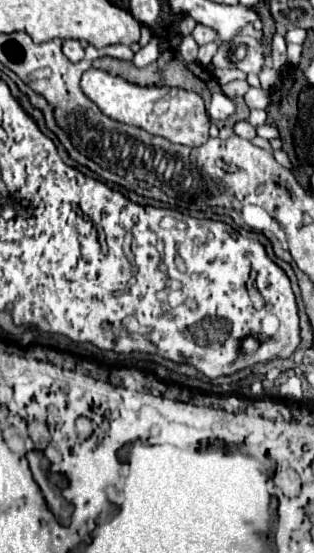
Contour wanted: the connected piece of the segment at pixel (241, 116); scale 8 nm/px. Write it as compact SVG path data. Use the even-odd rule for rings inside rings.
M239 97L239 101L235 101L235 105L237 105L237 109L235 109L235 113L231 115L231 121L223 121L223 123L217 123L219 127L223 127L223 125L227 125L227 127L233 127L237 121L245 121L247 117L249 117L249 107L245 105L245 101Z

